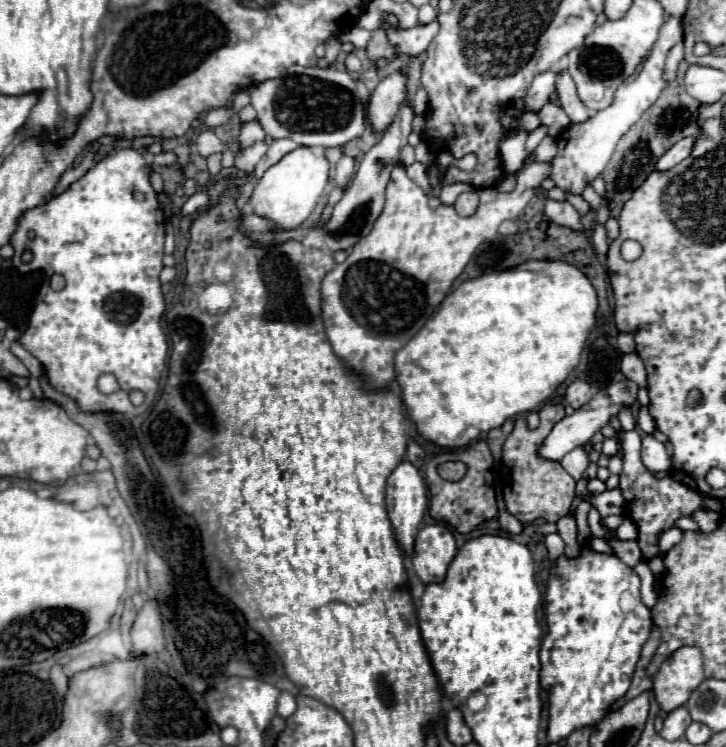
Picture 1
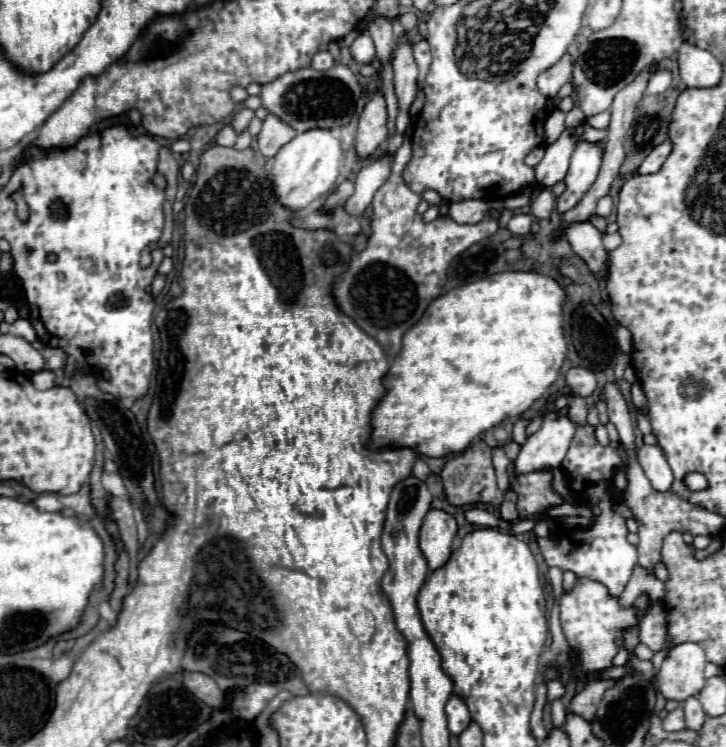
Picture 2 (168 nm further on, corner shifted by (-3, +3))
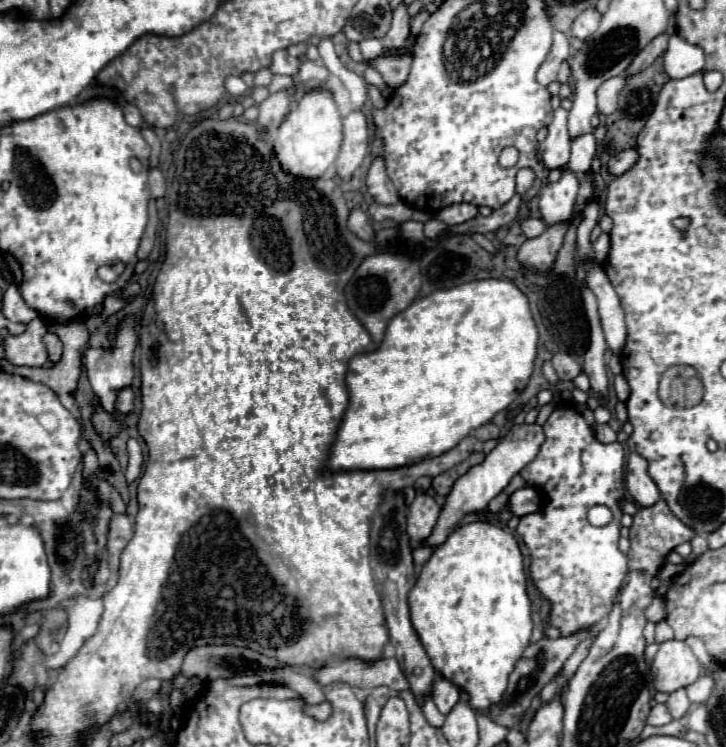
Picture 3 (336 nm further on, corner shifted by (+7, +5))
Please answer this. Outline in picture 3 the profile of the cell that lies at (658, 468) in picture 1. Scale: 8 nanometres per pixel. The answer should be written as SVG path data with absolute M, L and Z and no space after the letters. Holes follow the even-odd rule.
M632 452L626 466L626 488L638 506L652 506L660 500L660 490L648 474L648 460Z

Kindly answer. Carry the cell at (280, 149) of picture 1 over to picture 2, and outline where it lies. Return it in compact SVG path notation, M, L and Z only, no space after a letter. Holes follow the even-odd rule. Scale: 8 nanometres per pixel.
M268 114L264 120L264 126L258 134L258 150L262 156L270 158L274 156L286 142L290 142L296 136L296 130L282 122L278 116Z

